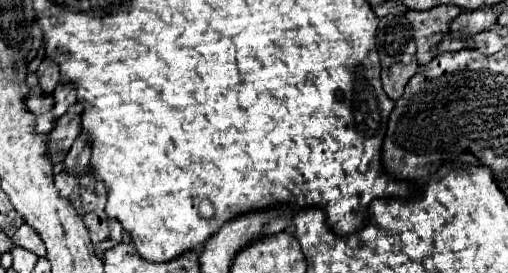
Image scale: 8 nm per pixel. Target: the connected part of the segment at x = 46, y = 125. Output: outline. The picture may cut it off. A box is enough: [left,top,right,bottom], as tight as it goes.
[36,113,56,133]

